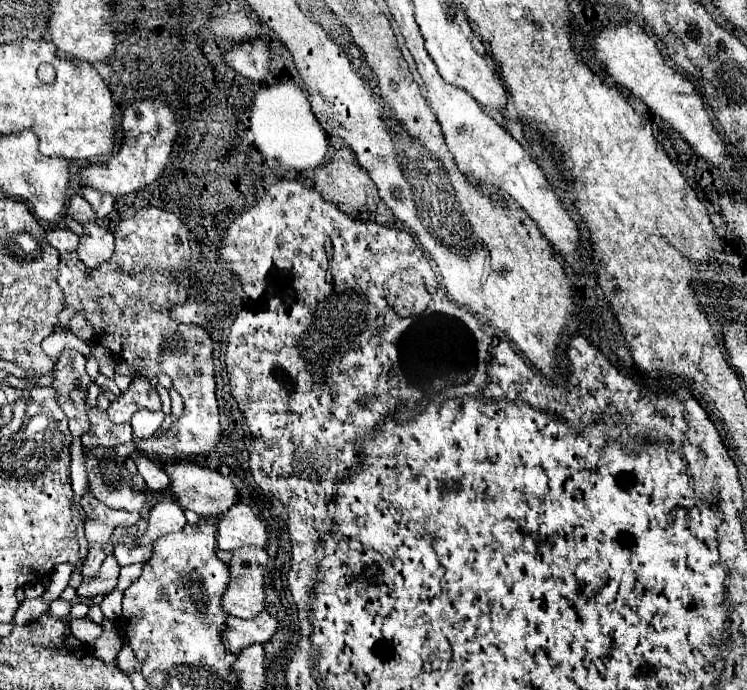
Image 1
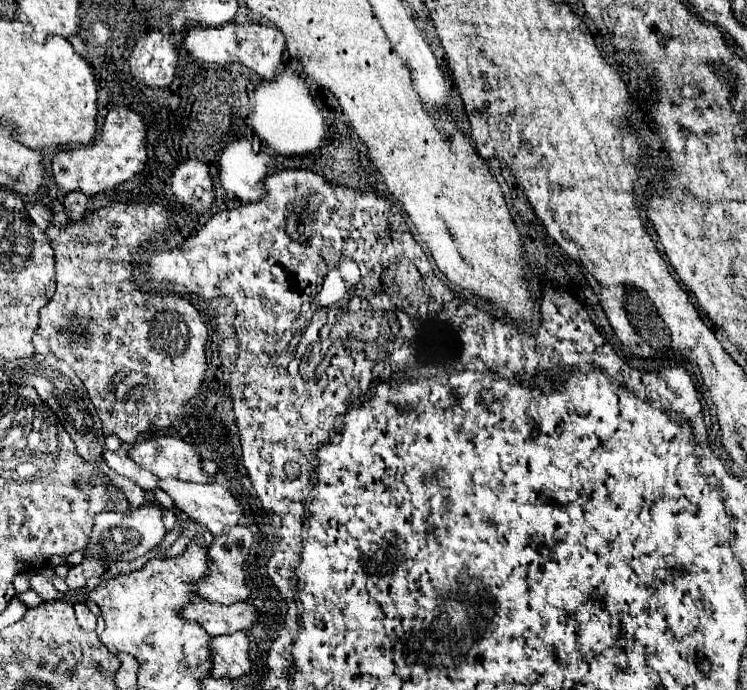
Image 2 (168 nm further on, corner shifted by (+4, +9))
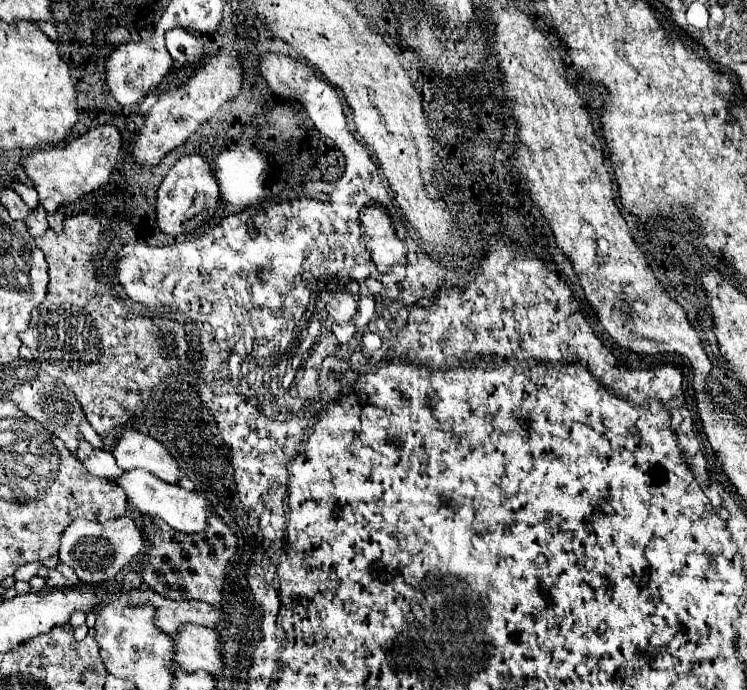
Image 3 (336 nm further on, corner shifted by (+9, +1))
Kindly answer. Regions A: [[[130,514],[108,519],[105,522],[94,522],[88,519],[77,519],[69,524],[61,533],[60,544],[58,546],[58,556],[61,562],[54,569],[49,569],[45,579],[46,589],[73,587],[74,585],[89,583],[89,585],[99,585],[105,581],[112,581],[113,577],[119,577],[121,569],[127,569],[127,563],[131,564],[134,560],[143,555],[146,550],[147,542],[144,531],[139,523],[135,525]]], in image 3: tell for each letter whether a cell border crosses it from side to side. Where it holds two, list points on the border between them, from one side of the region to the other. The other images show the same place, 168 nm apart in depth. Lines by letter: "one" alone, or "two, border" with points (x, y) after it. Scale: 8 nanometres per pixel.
A: two, border (61, 562), (66, 564), (81, 580)

